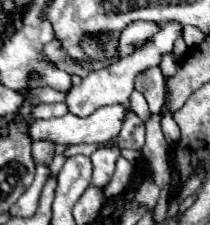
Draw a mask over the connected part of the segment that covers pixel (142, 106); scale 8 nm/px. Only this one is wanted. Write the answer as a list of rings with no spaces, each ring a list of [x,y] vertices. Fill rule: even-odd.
[[[132,92],[132,96],[130,96],[130,108],[138,114],[138,118],[140,120],[148,120],[152,114],[150,114],[150,110],[148,110],[148,104],[146,104],[146,100],[144,100],[144,96],[140,94],[140,92]]]

